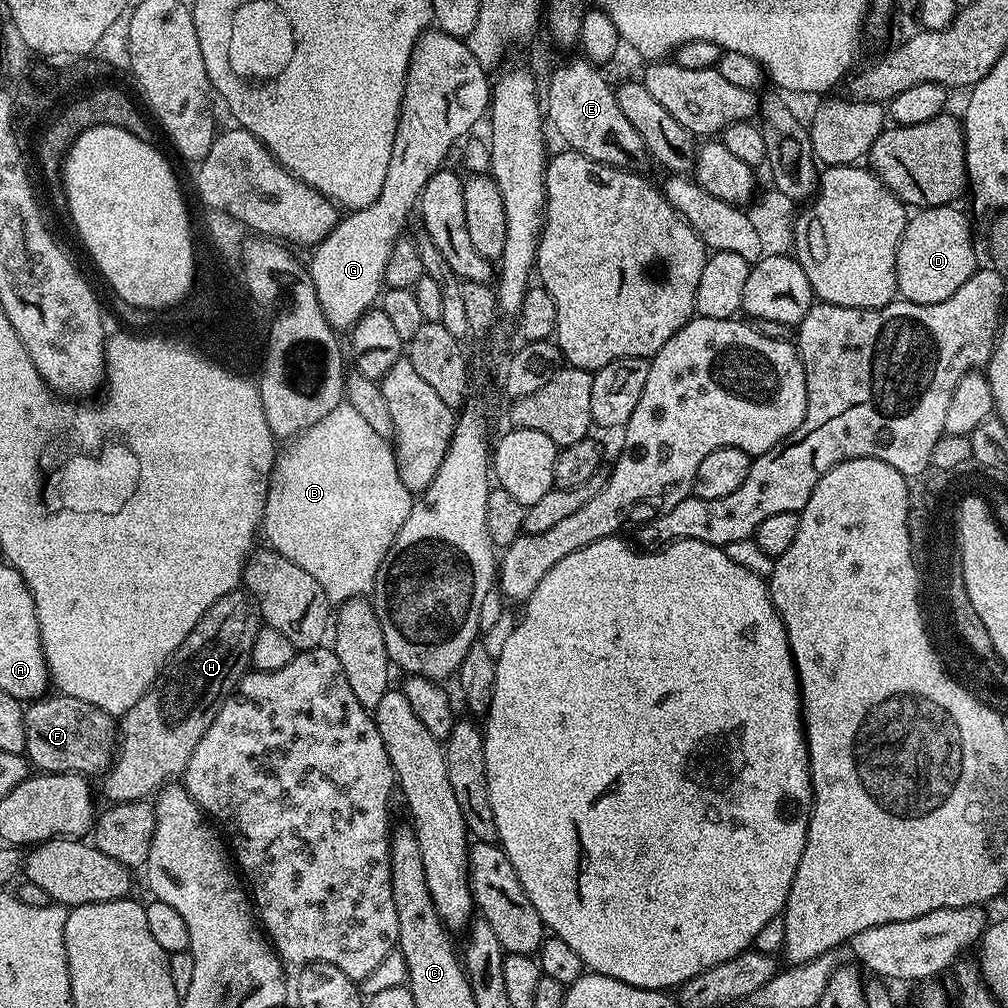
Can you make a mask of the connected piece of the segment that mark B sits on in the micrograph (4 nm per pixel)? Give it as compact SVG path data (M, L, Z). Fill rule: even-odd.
M347 402L339 404L322 422L310 426L279 453L268 483L262 536L272 551L290 558L306 570L326 594L329 605L364 598L376 584L376 575L394 542L402 522L410 518L414 493L402 486L393 445L368 425L366 418Z

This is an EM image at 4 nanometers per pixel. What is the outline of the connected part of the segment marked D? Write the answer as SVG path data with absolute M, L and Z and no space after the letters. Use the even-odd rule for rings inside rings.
M959 207L922 208L909 215L908 225L900 239L896 251L896 291L909 304L937 304L946 302L950 294L962 286L978 267L976 261L976 244L972 241L972 224L959 212Z

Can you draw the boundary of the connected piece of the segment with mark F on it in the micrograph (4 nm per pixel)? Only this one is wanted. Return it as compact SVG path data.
M45 694L39 700L33 700L24 709L24 725L26 726L26 746L23 755L33 769L45 772L75 772L92 778L92 775L103 774L112 764L116 751L118 735L117 721L109 712L104 712L90 702L82 702L77 696L63 694Z

